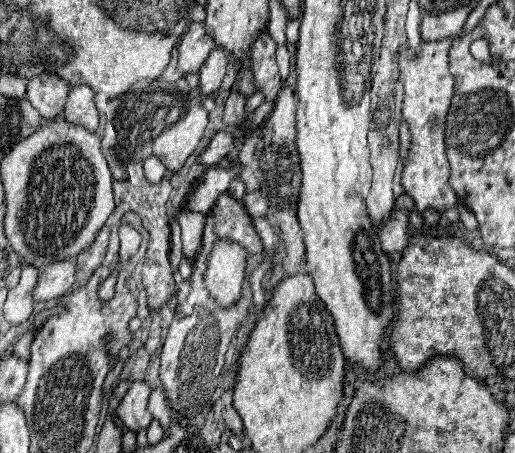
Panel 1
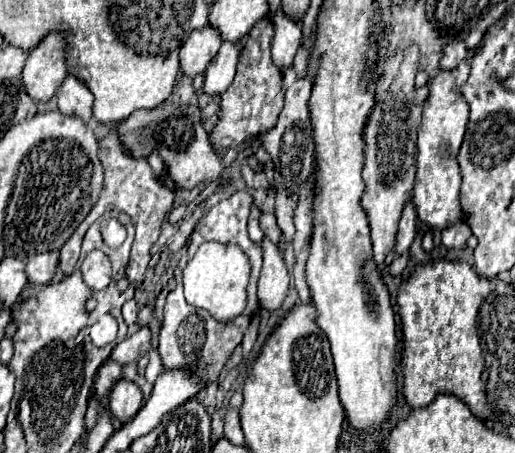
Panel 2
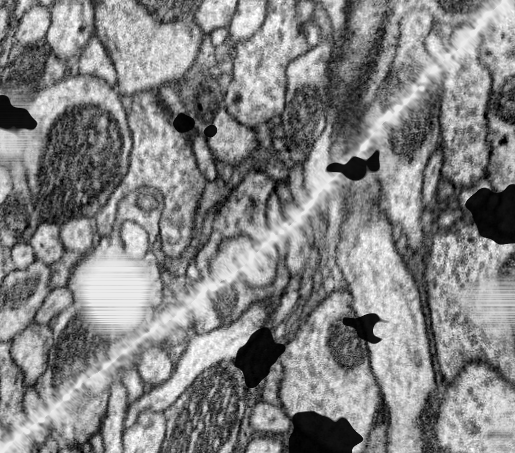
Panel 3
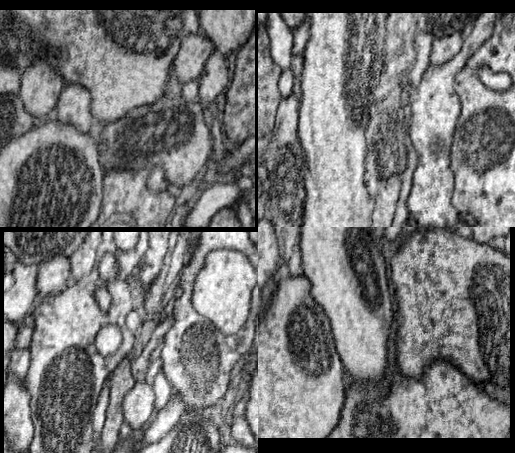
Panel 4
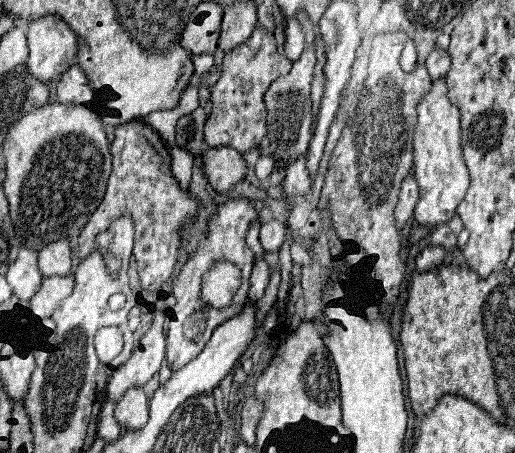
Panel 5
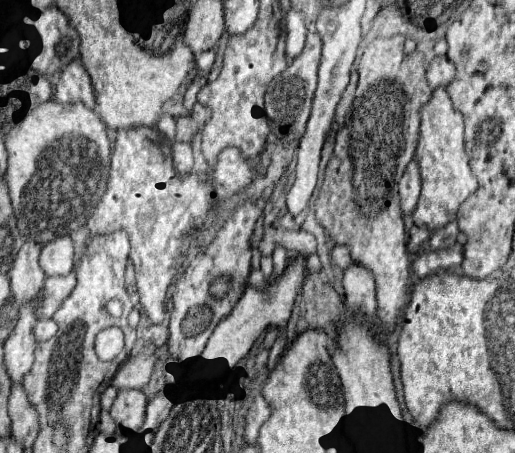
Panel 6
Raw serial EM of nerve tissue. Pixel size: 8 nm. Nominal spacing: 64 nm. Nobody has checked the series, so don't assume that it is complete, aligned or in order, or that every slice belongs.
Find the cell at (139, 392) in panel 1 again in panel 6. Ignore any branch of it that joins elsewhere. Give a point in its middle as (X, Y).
(129, 410)

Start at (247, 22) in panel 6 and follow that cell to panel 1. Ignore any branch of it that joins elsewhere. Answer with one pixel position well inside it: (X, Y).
(212, 72)

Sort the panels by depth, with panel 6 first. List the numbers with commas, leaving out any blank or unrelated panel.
6, 5, 3, 2, 4, 1

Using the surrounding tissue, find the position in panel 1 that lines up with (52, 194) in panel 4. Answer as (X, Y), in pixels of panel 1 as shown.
(66, 187)

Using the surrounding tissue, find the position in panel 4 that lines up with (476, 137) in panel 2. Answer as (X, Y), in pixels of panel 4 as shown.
(468, 139)

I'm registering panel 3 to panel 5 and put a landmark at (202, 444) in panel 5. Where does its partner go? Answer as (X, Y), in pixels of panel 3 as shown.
(226, 401)

